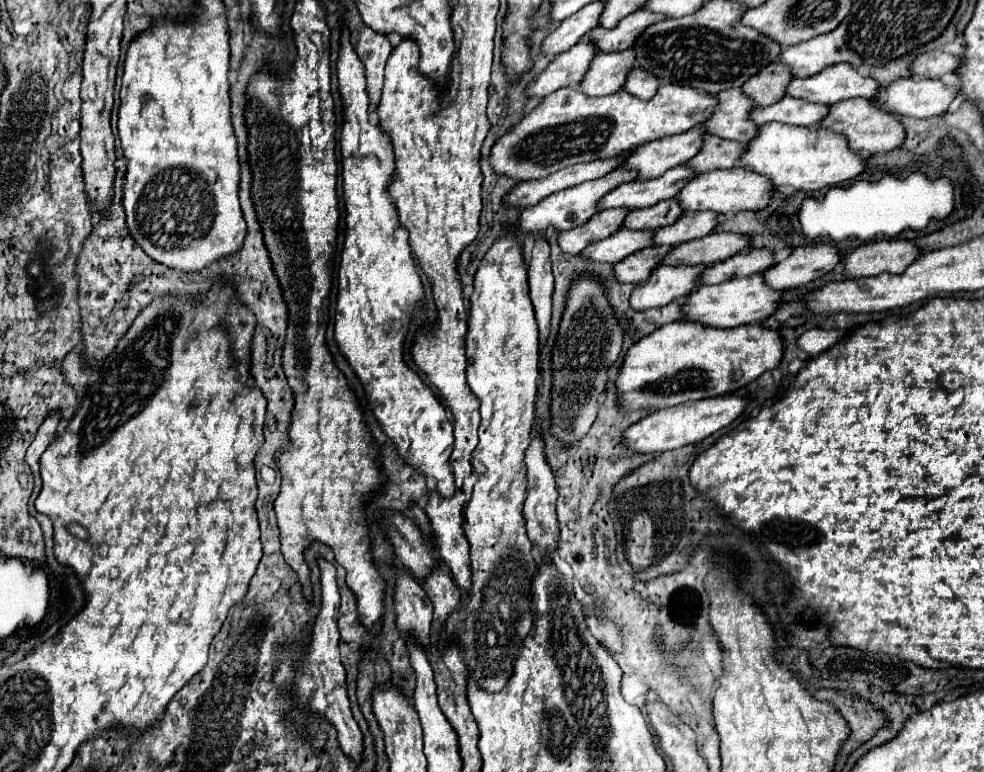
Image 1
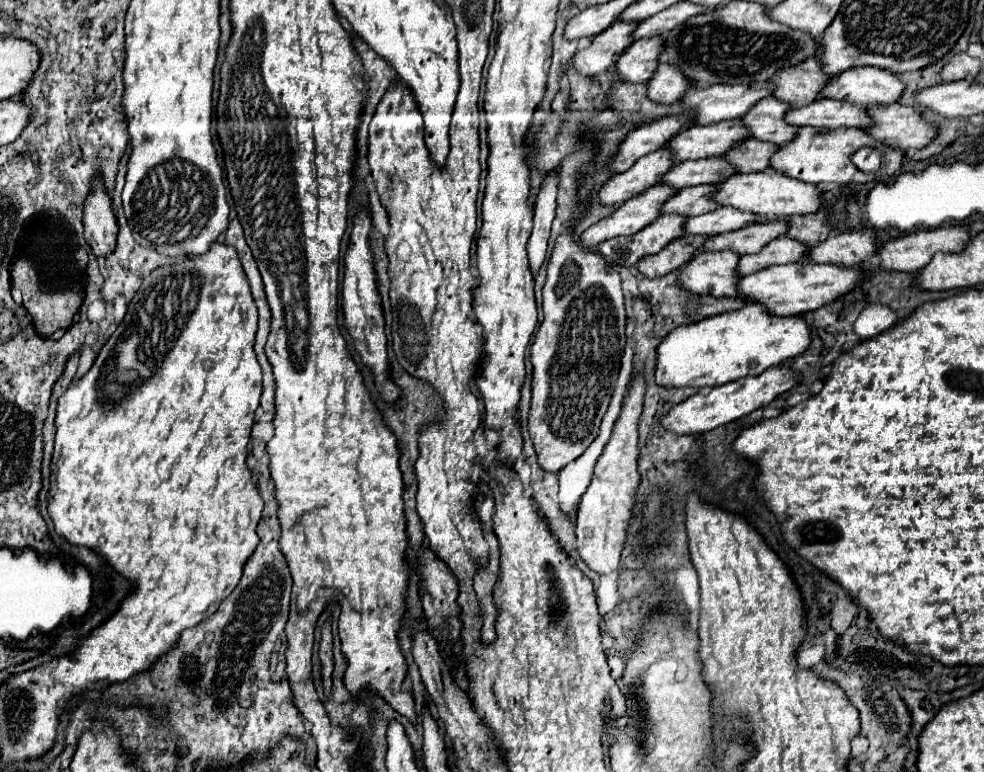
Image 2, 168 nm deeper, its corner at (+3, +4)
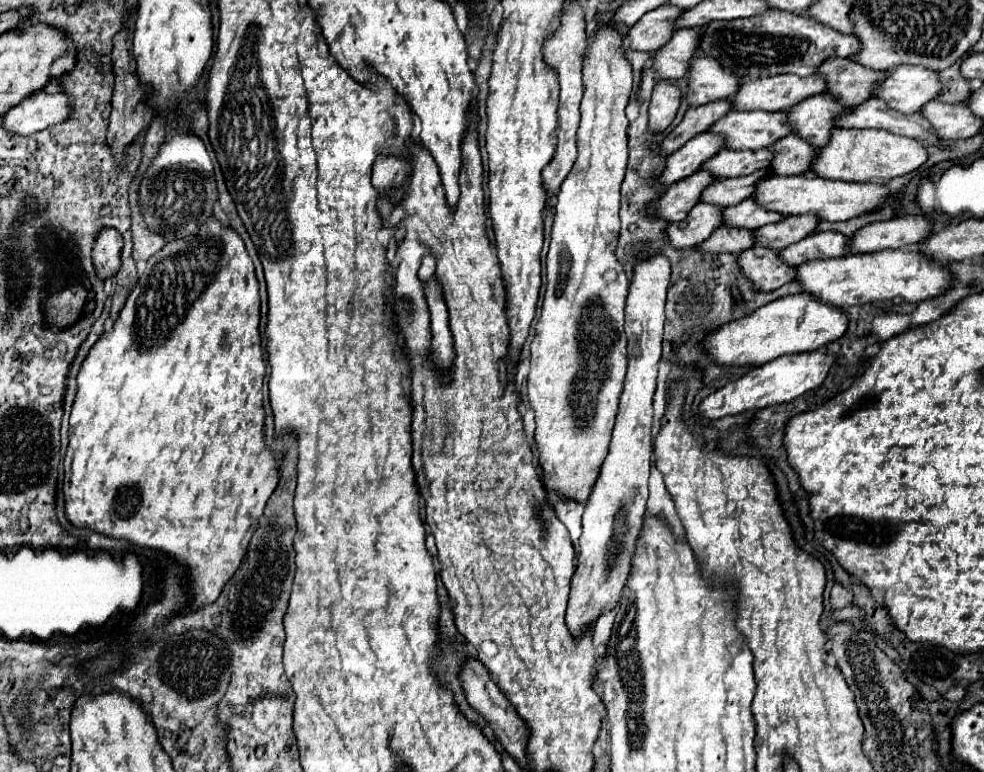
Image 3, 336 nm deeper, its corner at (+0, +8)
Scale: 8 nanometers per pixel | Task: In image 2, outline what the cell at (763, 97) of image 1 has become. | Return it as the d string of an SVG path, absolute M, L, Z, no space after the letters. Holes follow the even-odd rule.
M810 58L798 66L786 68L776 78L774 96L792 106L804 106L822 96L824 86L830 82L830 74L822 72L818 58Z

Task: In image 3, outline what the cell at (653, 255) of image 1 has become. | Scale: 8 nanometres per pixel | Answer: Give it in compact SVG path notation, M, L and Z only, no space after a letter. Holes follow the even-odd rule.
M719 226L707 240L703 240L699 246L695 246L697 250L713 252L713 254L721 254L721 252L731 252L731 254L739 254L743 248L751 248L753 240L751 240L751 232L743 230L743 228L733 228L733 226Z

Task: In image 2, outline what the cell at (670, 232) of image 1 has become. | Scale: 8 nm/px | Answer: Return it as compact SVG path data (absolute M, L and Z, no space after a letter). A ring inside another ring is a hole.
M720 206L714 212L700 214L694 218L688 218L686 222L686 234L724 234L730 230L738 230L750 224L756 224L758 218L752 212L740 212L738 208Z

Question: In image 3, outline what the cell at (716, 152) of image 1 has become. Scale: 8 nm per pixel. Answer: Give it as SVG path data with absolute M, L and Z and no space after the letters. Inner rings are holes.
M795 134L779 138L769 146L769 150L773 152L773 160L769 164L771 174L803 174L809 170L811 156L815 156L815 148L805 140L799 140Z

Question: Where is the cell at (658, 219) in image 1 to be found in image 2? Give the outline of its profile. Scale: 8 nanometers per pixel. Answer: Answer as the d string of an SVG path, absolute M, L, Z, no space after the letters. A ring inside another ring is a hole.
M702 184L702 186L692 186L676 192L662 208L664 214L682 214L686 218L692 218L696 214L712 212L716 210L718 204L712 204L712 184Z

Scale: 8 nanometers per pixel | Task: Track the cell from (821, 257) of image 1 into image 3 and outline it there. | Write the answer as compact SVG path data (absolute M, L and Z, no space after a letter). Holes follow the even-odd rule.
M901 216L859 228L851 236L849 248L851 252L857 254L871 254L887 248L907 248L925 240L929 232L931 232L931 224L927 218Z

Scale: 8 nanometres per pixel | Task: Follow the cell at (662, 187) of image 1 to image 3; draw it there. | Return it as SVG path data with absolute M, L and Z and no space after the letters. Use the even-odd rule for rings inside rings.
M721 150L713 158L701 164L699 170L707 170L713 178L733 178L733 176L749 176L757 170L767 168L771 162L771 152L755 150L755 152L727 152Z

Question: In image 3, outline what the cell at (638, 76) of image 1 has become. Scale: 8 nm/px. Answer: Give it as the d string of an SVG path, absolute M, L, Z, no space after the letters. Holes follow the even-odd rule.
M695 56L687 66L687 102L691 106L701 106L711 100L727 100L735 92L739 78L733 72L719 68L711 58Z

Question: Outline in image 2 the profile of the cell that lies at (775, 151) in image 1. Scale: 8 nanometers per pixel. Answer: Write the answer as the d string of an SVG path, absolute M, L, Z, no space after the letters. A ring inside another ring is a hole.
M804 126L800 128L796 140L784 144L770 160L772 168L778 170L778 172L784 172L796 180L802 180L802 182L812 182L812 184L820 184L820 182L834 182L834 184L866 184L866 182L876 182L880 178L886 178L886 176L892 176L896 174L902 164L904 164L904 154L900 150L894 150L894 148L888 148L884 146L882 142L874 140L868 132L860 130L860 128L844 128L844 132L836 130L836 132L830 132L830 130L818 130L818 128L810 128L810 126ZM864 146L870 146L870 148L878 148L882 152L882 166L878 172L874 174L866 174L866 172L860 172L854 162L852 162L852 154Z

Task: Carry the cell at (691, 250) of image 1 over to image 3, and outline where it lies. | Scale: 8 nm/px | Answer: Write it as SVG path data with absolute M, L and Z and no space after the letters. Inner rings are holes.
M807 214L787 216L775 224L767 224L763 228L753 230L751 234L753 234L755 244L779 250L779 248L785 248L787 244L793 244L795 240L811 234L813 228L817 226L817 222L819 222L817 216L807 216Z

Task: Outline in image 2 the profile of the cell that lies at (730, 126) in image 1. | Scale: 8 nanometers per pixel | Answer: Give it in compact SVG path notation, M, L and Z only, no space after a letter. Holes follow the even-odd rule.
M764 98L742 120L746 128L752 132L752 138L782 146L788 140L794 140L798 132L796 126L784 120L784 112L788 112L788 108L792 106L784 104L782 100Z

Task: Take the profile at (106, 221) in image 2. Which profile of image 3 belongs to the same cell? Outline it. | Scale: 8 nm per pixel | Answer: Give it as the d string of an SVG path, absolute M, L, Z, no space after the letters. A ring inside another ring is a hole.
M101 228L93 246L93 264L99 278L113 276L121 266L123 238L115 228Z

